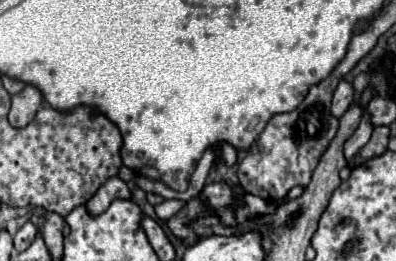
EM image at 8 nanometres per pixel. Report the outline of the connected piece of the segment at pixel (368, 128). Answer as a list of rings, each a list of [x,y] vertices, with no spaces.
[[[364,115],[362,121],[360,121],[360,125],[358,125],[358,129],[354,131],[354,135],[352,135],[352,137],[346,141],[346,145],[344,145],[344,155],[346,155],[346,159],[352,159],[354,153],[356,153],[358,149],[362,149],[362,147],[370,141],[372,129],[374,129],[374,125],[372,125],[372,121],[370,121],[370,115]]]

